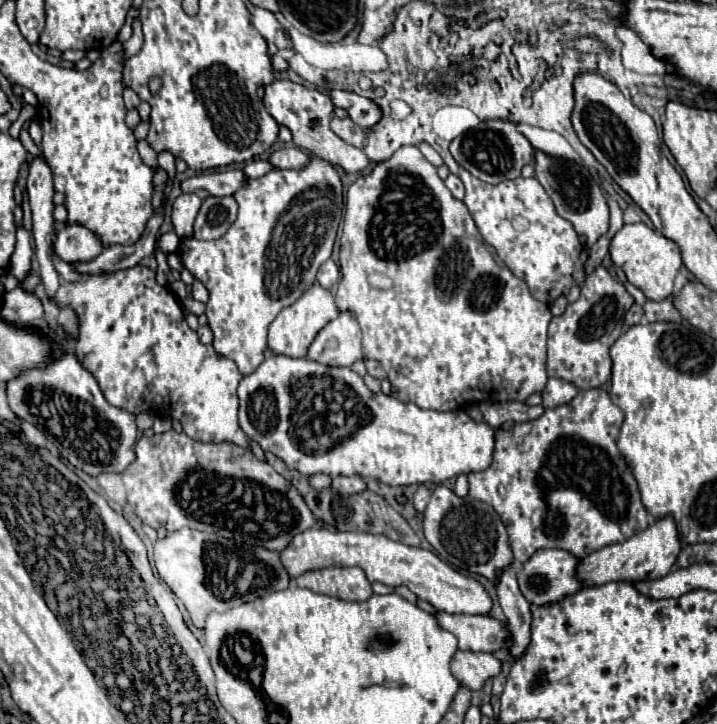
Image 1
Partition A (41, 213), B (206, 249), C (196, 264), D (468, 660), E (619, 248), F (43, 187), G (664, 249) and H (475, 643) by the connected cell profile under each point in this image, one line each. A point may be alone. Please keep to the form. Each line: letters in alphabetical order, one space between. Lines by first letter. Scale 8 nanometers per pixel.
A F
B C
D
E G
H

